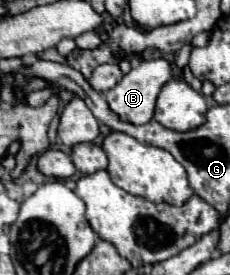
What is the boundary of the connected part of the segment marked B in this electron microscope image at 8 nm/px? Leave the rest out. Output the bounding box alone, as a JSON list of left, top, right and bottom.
[106,58,172,124]

